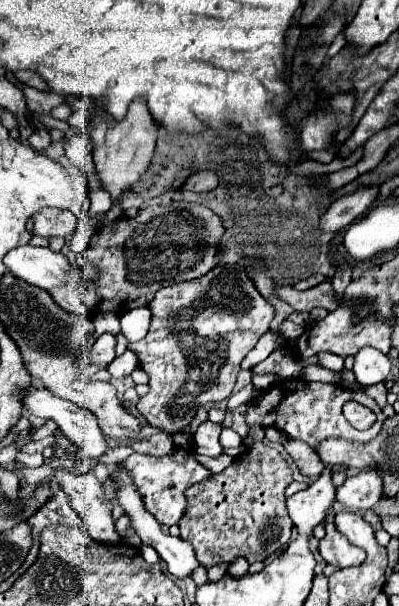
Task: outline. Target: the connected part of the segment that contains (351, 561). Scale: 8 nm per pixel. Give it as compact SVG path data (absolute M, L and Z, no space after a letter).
M330 519L326 523L326 537L320 541L320 555L326 563L332 563L336 567L356 567L364 561L362 549L350 545L346 537L338 533L334 525L330 525Z

